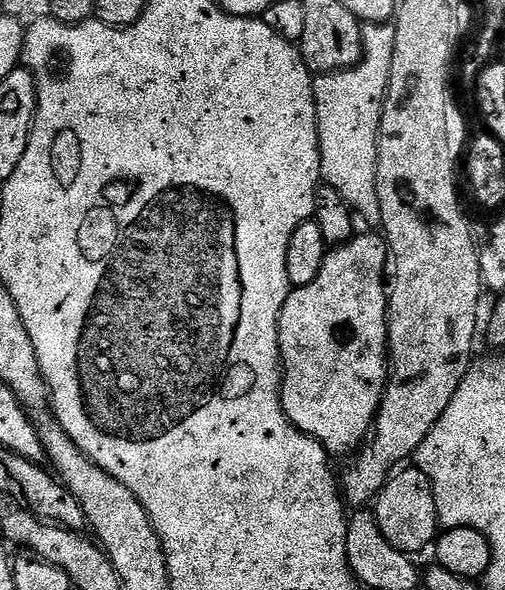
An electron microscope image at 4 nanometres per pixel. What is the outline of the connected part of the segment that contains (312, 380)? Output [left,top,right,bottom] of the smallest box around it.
[279,234,389,457]

